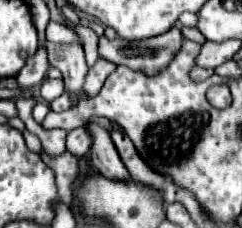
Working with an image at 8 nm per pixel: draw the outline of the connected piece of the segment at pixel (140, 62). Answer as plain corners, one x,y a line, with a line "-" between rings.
178,25
158,37
148,37
146,41
122,41
122,37
100,37
98,55
114,65
126,65
134,71
158,75
174,59
174,53
178,51
178,45
182,45
182,39
184,37

